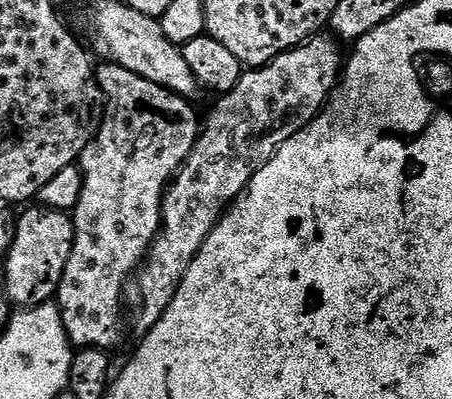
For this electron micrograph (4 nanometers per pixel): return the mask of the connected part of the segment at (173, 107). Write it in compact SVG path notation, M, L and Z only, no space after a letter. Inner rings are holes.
M101 62L96 67L96 80L100 83L100 93L104 102L102 118L99 120L95 135L88 142L86 149L81 153L78 160L79 169L84 175L82 197L78 197L78 205L70 215L72 228L74 229L74 241L70 249L70 261L66 261L66 269L62 273L60 288L56 291L55 302L59 306L62 325L66 329L68 341L73 348L96 347L99 351L111 352L112 347L118 346L124 339L124 319L120 314L123 311L125 314L126 311L126 288L133 276L137 274L138 268L147 259L148 251L152 248L156 235L160 232L164 192L168 190L169 183L175 180L176 172L184 166L184 162L190 157L190 153L194 149L198 138L198 119L196 123L196 111L192 108L193 104L189 100L182 98L180 95L175 95L173 91L162 85L154 85L154 81L146 81L146 77L138 77L138 73L130 73L130 69L126 69L117 63Z

